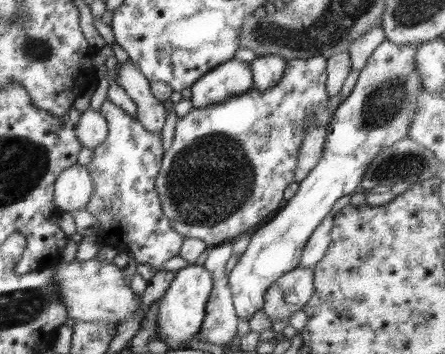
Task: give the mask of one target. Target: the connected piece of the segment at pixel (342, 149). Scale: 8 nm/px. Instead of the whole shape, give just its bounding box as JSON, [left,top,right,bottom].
[228,40,422,320]

